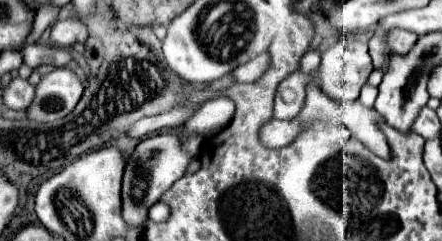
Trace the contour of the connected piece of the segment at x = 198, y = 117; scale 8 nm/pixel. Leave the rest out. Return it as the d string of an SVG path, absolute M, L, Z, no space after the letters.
M217 97L199 107L199 111L185 123L185 129L189 133L203 135L209 129L219 129L223 125L229 125L233 115L235 115L235 103L229 97Z

